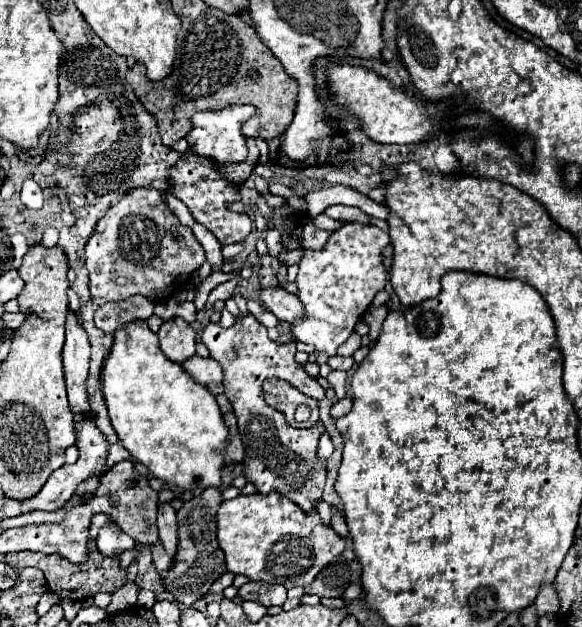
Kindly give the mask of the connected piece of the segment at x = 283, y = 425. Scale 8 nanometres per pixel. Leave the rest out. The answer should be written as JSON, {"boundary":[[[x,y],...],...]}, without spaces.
{"boundary":[[[238,315],[236,323],[228,329],[208,323],[202,331],[202,341],[210,351],[210,357],[216,359],[224,371],[224,395],[232,403],[234,415],[238,419],[238,431],[244,443],[244,477],[256,485],[258,493],[278,491],[290,501],[298,503],[304,511],[314,509],[314,501],[322,499],[324,481],[326,481],[326,461],[316,457],[318,439],[324,433],[322,425],[310,429],[290,429],[284,415],[274,407],[266,405],[262,395],[262,383],[268,377],[280,377],[290,381],[300,391],[310,391],[310,397],[316,401],[324,399],[324,389],[316,379],[312,379],[300,365],[294,361],[296,343],[278,343],[266,335],[266,327],[252,315]]]}

